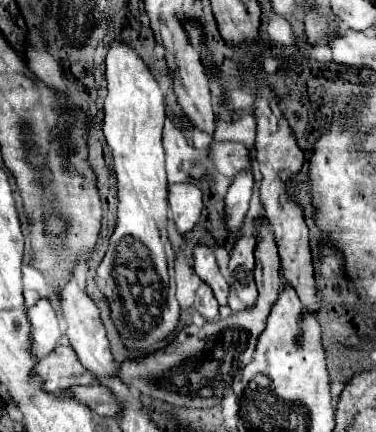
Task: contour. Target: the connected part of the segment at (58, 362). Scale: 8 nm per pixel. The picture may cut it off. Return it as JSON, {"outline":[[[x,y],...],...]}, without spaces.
{"outline":[[[59,346],[39,360],[33,374],[43,380],[43,390],[51,394],[57,394],[69,386],[87,386],[95,382],[91,380],[91,374],[83,370],[79,360],[75,360],[75,352],[71,352],[69,346]]]}

